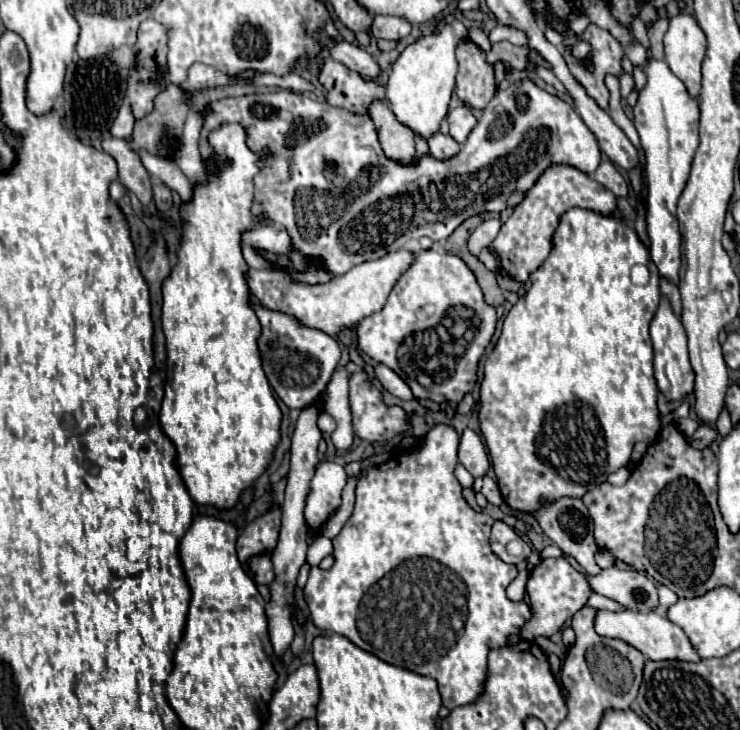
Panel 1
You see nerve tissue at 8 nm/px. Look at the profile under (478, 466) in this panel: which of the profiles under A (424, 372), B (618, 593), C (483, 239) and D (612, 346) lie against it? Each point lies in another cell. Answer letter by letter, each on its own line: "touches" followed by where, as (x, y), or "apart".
A: apart
B: apart
C: apart
D: touches (488, 454)

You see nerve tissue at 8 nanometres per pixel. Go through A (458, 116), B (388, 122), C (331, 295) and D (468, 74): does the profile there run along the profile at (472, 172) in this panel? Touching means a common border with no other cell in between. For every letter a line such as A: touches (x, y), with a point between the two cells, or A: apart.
A: touches (469, 134)
B: touches (383, 150)
C: touches (367, 261)
D: touches (489, 100)

